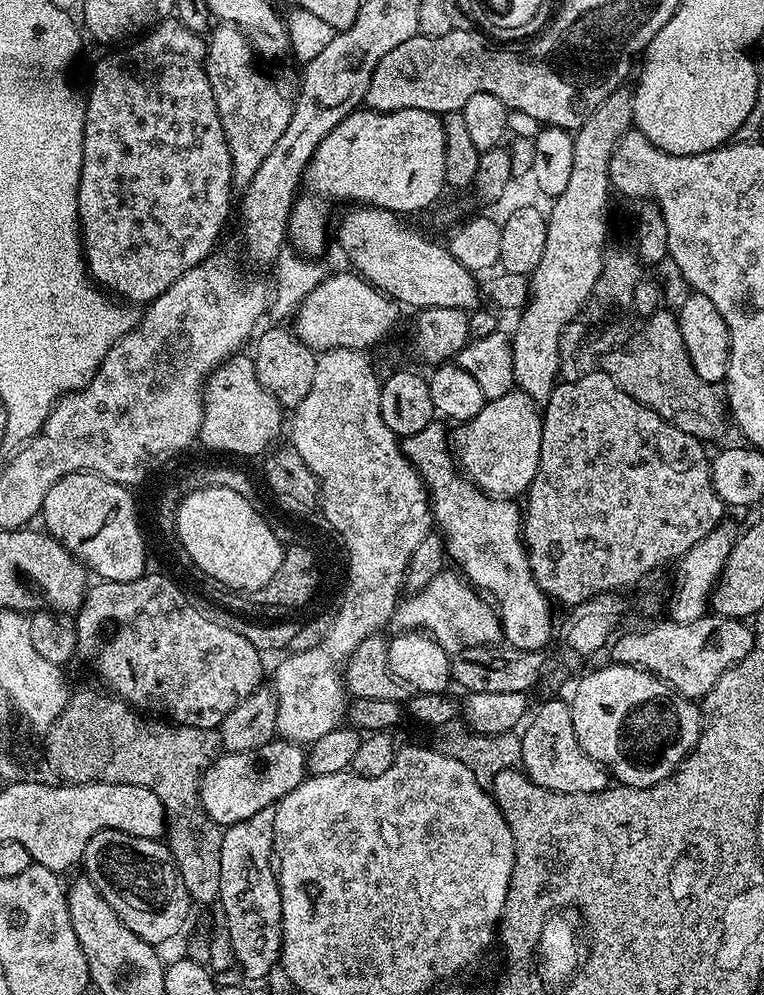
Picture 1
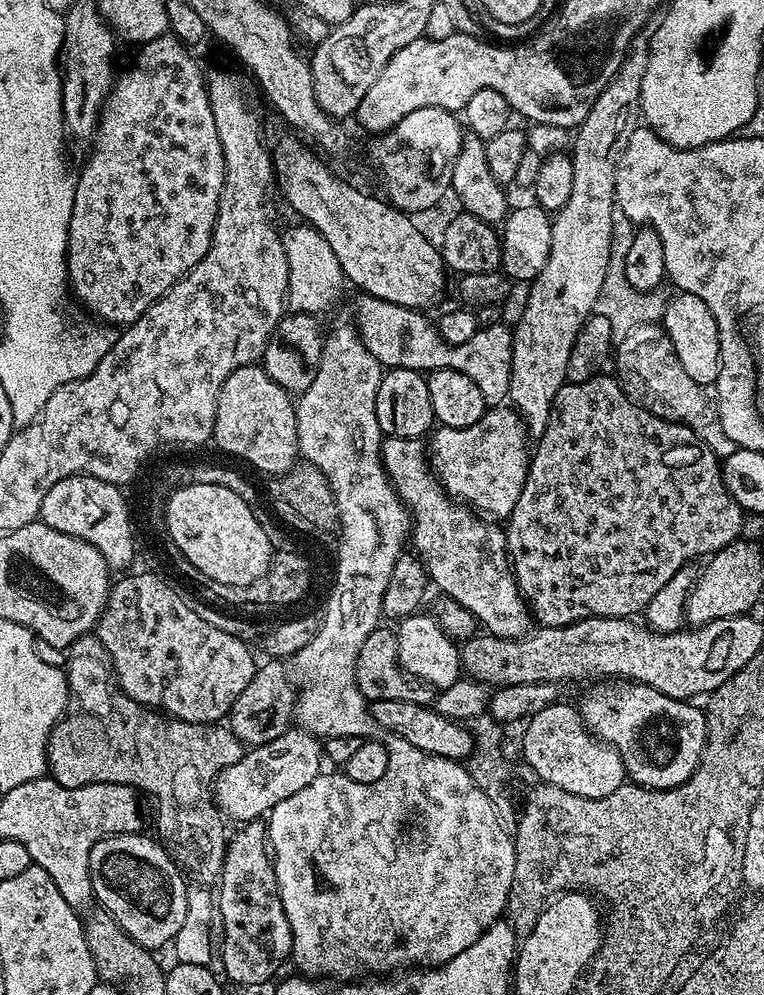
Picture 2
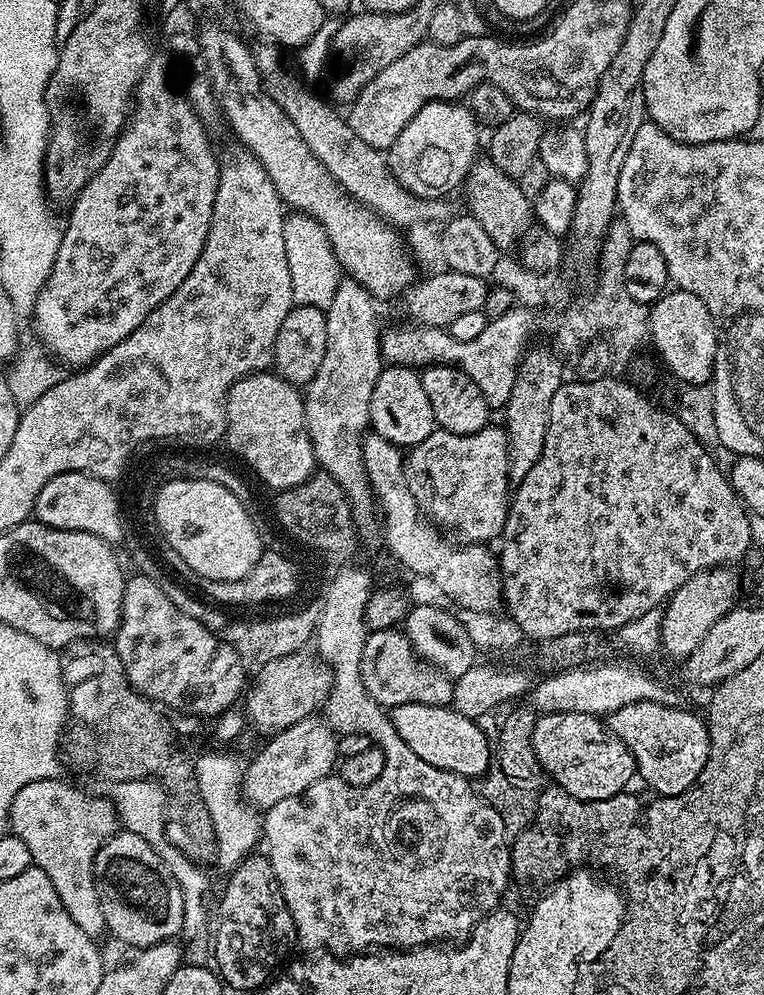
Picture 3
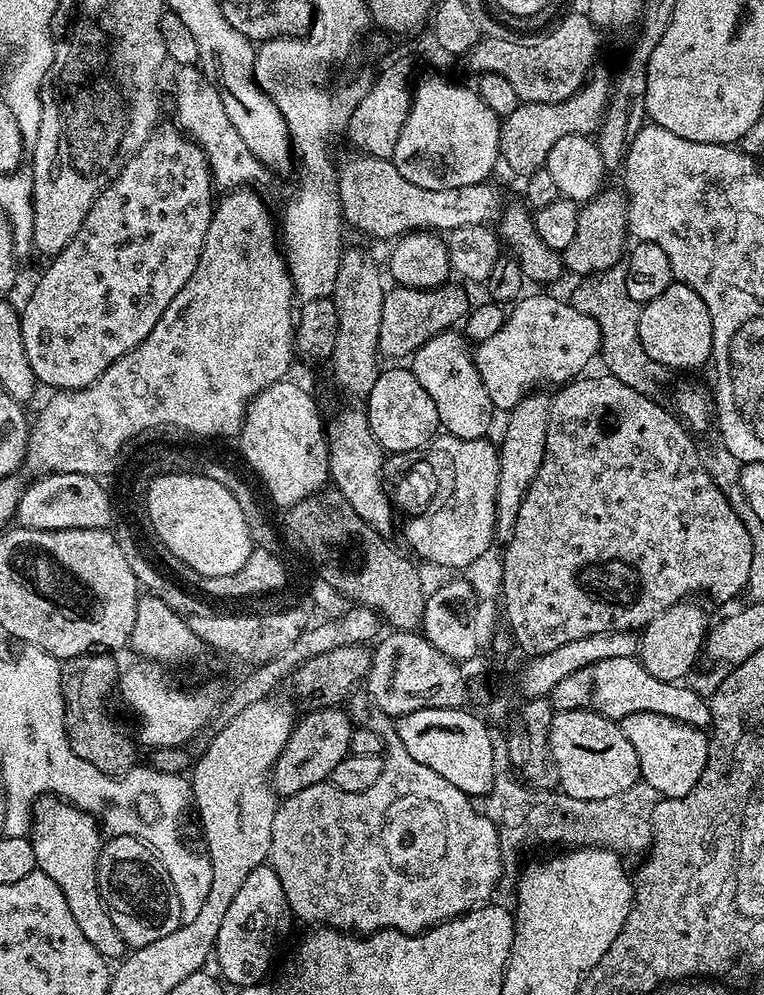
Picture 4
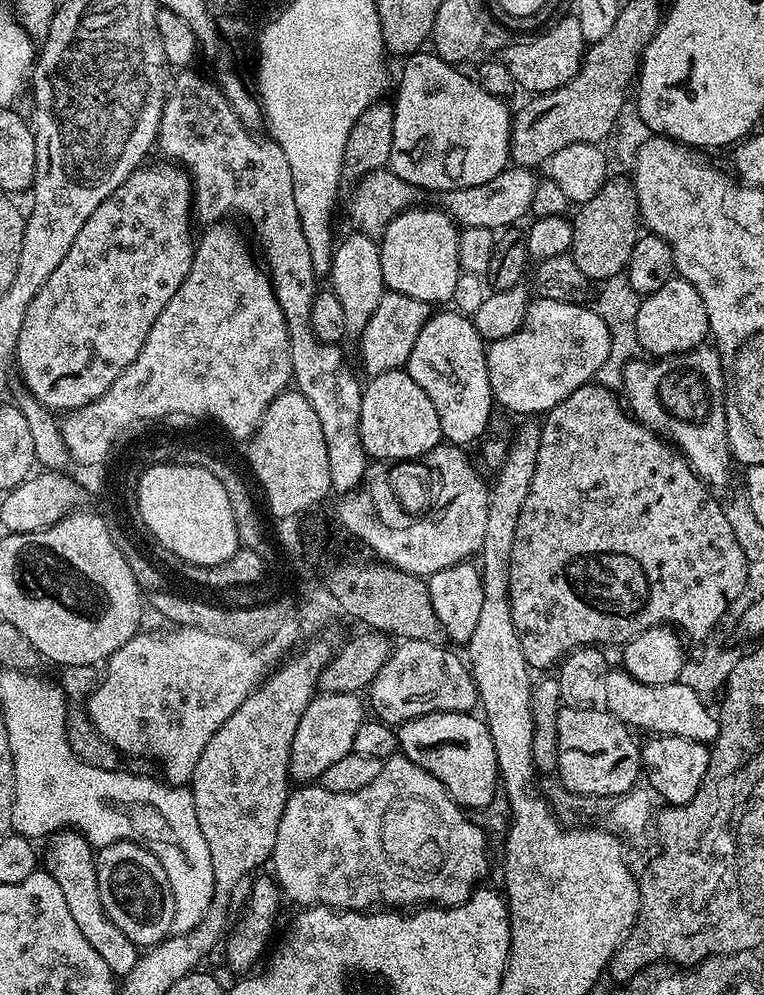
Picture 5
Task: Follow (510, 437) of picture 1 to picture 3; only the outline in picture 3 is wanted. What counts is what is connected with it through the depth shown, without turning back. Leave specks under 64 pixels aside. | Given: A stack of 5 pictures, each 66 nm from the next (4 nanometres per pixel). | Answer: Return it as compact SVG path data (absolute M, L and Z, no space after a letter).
M489 426L489 427L483 428L482 430L478 430L474 434L462 434L461 436L459 436L458 434L450 434L444 428L437 428L435 432L432 432L430 434L430 438L426 438L420 444L423 446L423 448L428 448L428 464L436 464L436 521L435 523L439 525L441 529L449 530L448 528L453 528L454 531L460 532L461 537L459 539L461 541L464 541L470 544L479 544L481 542L495 541L497 537L499 537L500 533L503 532L504 530L504 523L506 522L506 518L508 517L508 506L510 503L510 481L508 479L508 433L507 431L505 431L505 429L500 426L497 426L497 428L495 428L495 426Z

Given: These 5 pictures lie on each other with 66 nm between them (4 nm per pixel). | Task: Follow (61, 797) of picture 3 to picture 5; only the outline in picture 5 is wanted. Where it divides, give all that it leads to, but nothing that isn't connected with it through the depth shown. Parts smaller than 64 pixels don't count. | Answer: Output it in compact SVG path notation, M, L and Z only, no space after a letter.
M57 830L51 833L48 842L48 849L45 852L43 849L42 852L43 867L62 889L62 895L66 897L66 906L74 917L78 930L86 937L86 942L94 946L102 962L110 966L113 977L122 978L130 974L130 970L134 970L134 966L140 961L142 952L137 944L126 938L126 934L122 934L122 930L118 930L118 926L114 926L114 922L102 906L102 894L98 894L98 874L92 845L81 832L75 830Z

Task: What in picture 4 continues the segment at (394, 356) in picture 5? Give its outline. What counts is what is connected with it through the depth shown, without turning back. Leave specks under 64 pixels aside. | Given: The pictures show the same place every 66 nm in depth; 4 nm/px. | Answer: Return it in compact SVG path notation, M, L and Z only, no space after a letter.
M445 282L439 288L402 288L392 286L385 291L382 320L378 326L377 349L381 357L411 357L432 336L455 329L470 311L467 287Z

